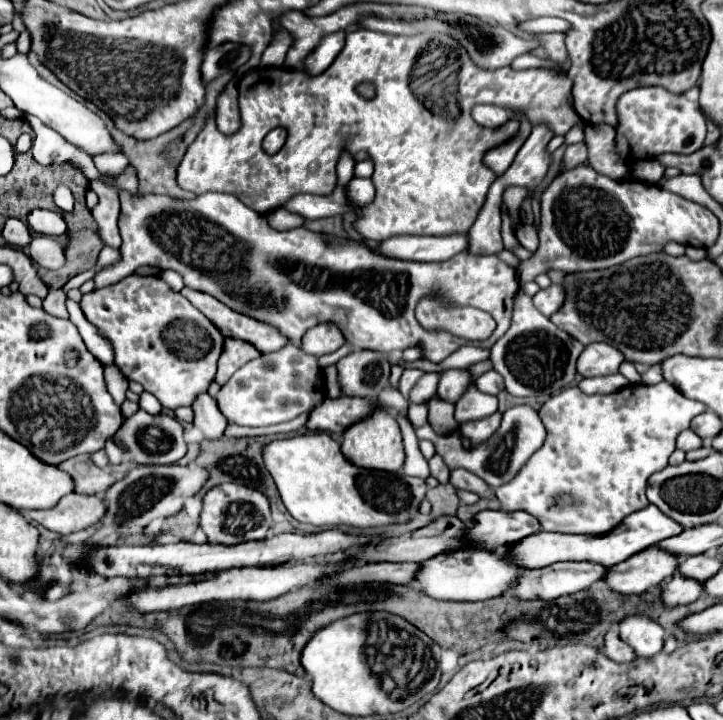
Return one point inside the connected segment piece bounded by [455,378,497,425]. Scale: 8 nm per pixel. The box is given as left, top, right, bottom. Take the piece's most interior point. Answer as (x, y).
(473, 404)

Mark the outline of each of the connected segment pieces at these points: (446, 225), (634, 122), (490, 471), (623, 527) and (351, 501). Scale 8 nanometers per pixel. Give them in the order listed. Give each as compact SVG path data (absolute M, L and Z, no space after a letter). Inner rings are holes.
M359 29L347 33L341 55L337 55L333 65L321 75L311 77L309 73L289 71L283 67L257 69L245 75L239 81L241 129L227 137L215 129L215 123L207 123L179 165L179 187L195 195L207 191L233 193L247 207L265 215L273 209L279 209L289 197L297 193L330 195L335 189L335 163L339 149L345 147L351 153L367 151L375 163L373 185L377 203L371 201L357 213L353 227L359 235L371 241L381 241L389 235L467 233L485 203L489 187L495 181L493 171L483 163L483 155L489 149L503 145L519 131L517 121L509 121L495 129L481 127L473 121L471 109L479 103L491 103L499 107L531 111L531 121L541 119L545 123L579 123L579 119L571 107L569 79L555 77L541 69L517 71L513 67L501 67L497 71L485 71L473 65L461 43L457 43L451 35L433 35L433 41L429 41L429 33L405 37ZM361 81L371 81L375 85L377 93L373 99L363 99L357 95L355 87ZM275 127L283 127L287 131L287 139L279 153L267 155L261 149L261 139Z
M641 87L621 95L617 103L619 127L615 137L615 149L627 161L651 159L663 153L689 155L697 151L707 133L707 123L699 103L689 101L685 95L673 95L663 87Z
M517 405L505 411L503 421L499 425L499 429L485 441L479 445L473 445L471 449L465 449L461 445L461 441L457 439L457 433L451 435L437 435L431 425L423 425L415 429L419 439L429 439L435 445L435 451L445 459L449 469L455 467L463 467L471 473L475 473L477 477L485 479L485 483L489 483L489 487L499 487L505 485L507 481L511 481L515 477L515 473L529 461L529 457L543 445L545 441L545 427L537 415L537 411L529 405Z
M647 505L645 509L635 511L629 517L625 517L613 531L609 531L605 535L565 535L565 533L539 531L535 535L521 539L517 545L513 545L509 549L509 555L515 563L521 563L527 569L539 569L539 567L551 565L551 563L559 563L559 561L593 561L593 563L601 563L605 567L613 567L615 563L621 563L621 561L629 559L631 555L635 555L663 539L675 537L681 531L683 531L683 527L677 521L663 515L655 505Z
M305 433L281 441L275 439L263 447L263 459L287 511L301 523L321 527L349 525L365 529L405 523L417 513L427 491L423 479L351 465L343 457L339 443L327 433Z

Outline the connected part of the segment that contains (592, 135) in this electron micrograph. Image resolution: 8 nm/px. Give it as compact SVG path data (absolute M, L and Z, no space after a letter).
M589 125L585 129L585 143L589 149L589 165L611 179L625 181L631 177L629 165L621 163L617 151L613 151L613 135L615 129L609 125Z

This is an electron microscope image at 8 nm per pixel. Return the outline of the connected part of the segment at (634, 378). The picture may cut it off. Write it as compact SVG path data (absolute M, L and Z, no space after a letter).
M625 360L620 368L619 372L628 379L630 384L642 383L641 375L636 370L635 364L633 362Z

